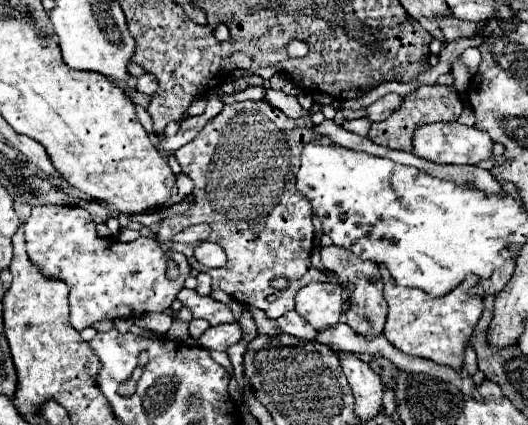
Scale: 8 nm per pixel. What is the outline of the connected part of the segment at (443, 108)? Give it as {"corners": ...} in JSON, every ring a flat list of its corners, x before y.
{"corners":[[428,85,428,87,418,87,414,93,406,95,404,105,392,113,392,117,388,117,386,121,376,123,376,127,372,127,372,141,376,141,378,145,386,145,390,149,400,149,400,151,410,151,412,149,412,133,416,131,416,127,422,127,426,123,434,123,434,121,456,121,462,113,462,101,460,95,454,87,442,87,442,85]]}

